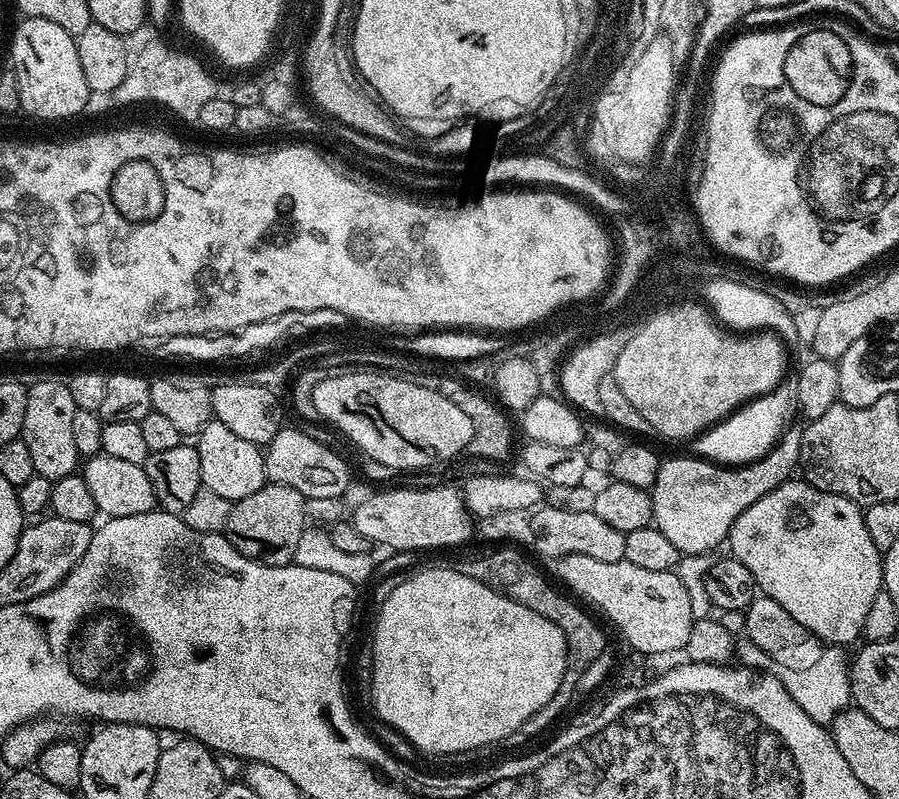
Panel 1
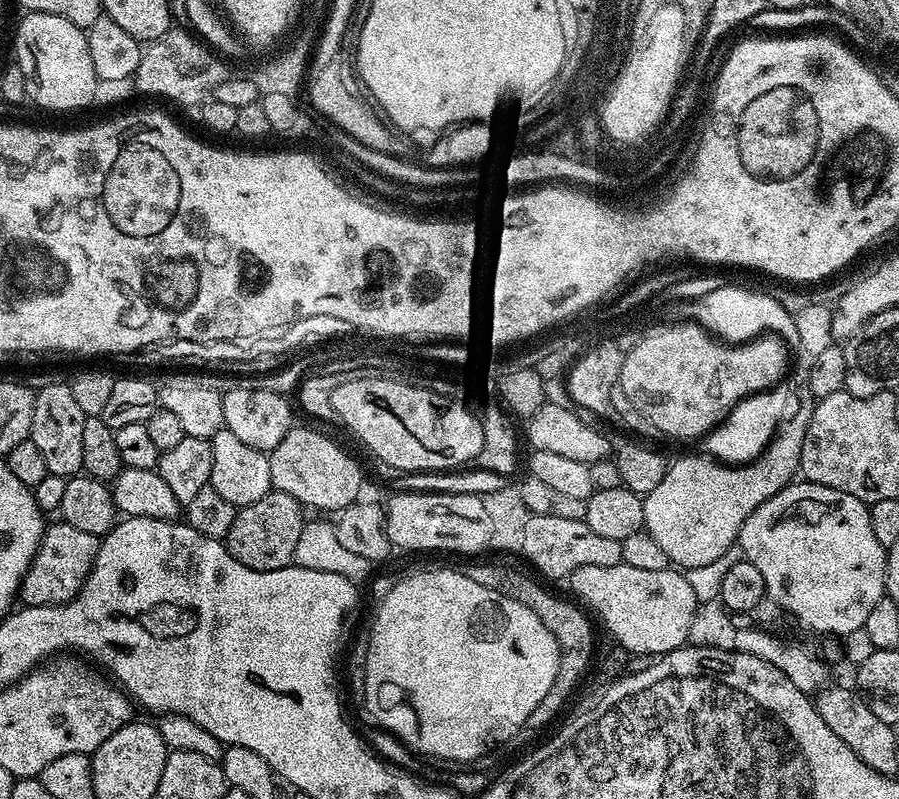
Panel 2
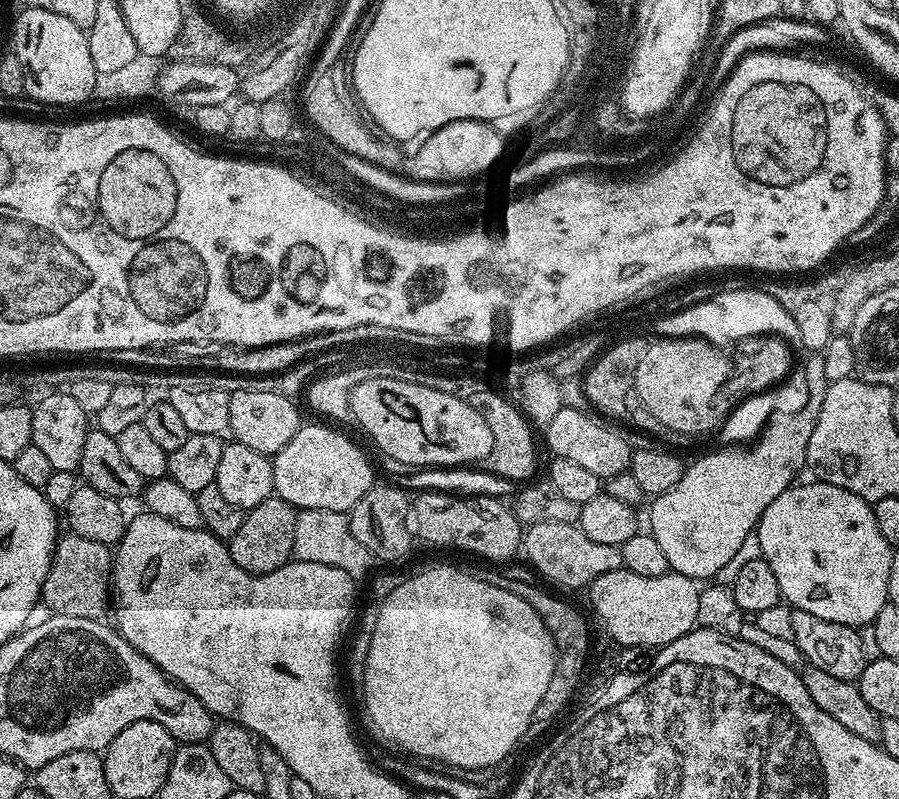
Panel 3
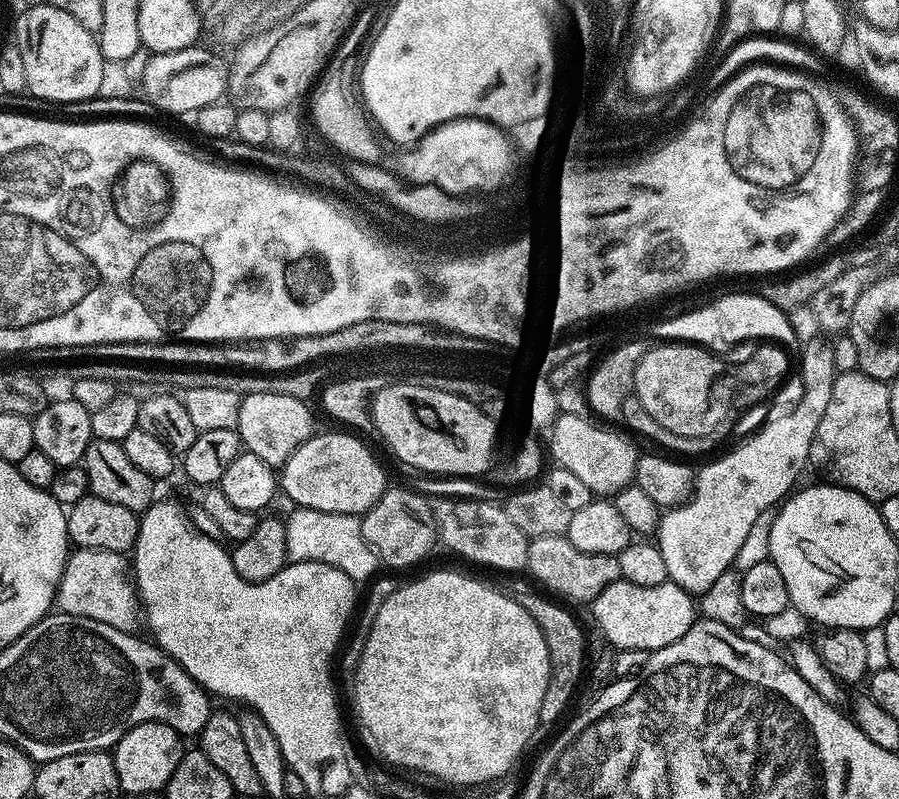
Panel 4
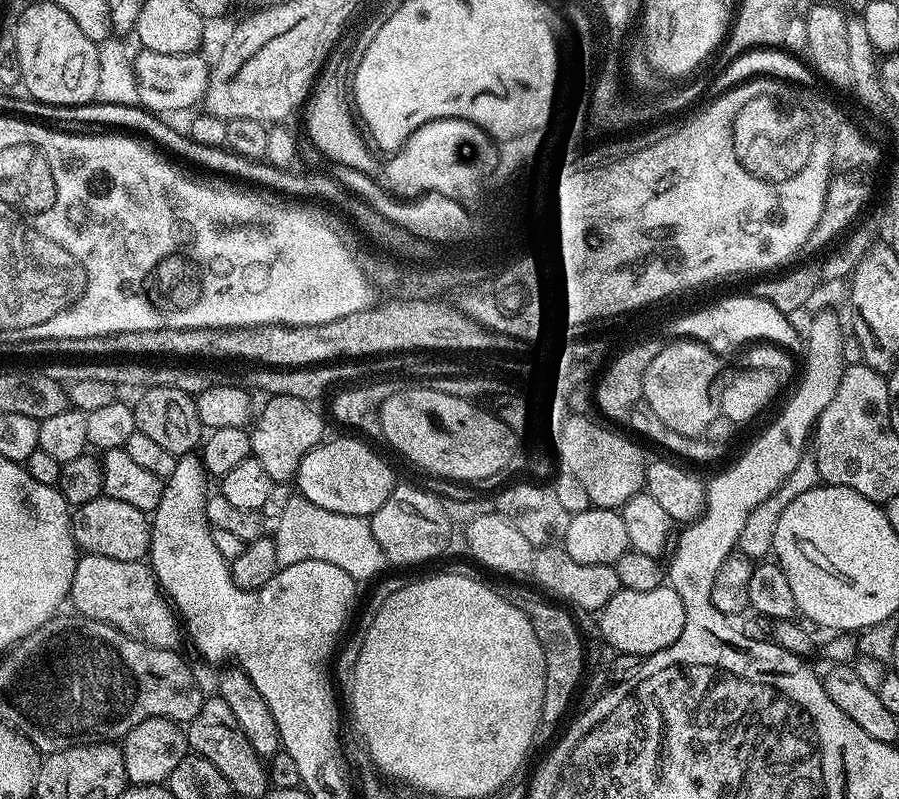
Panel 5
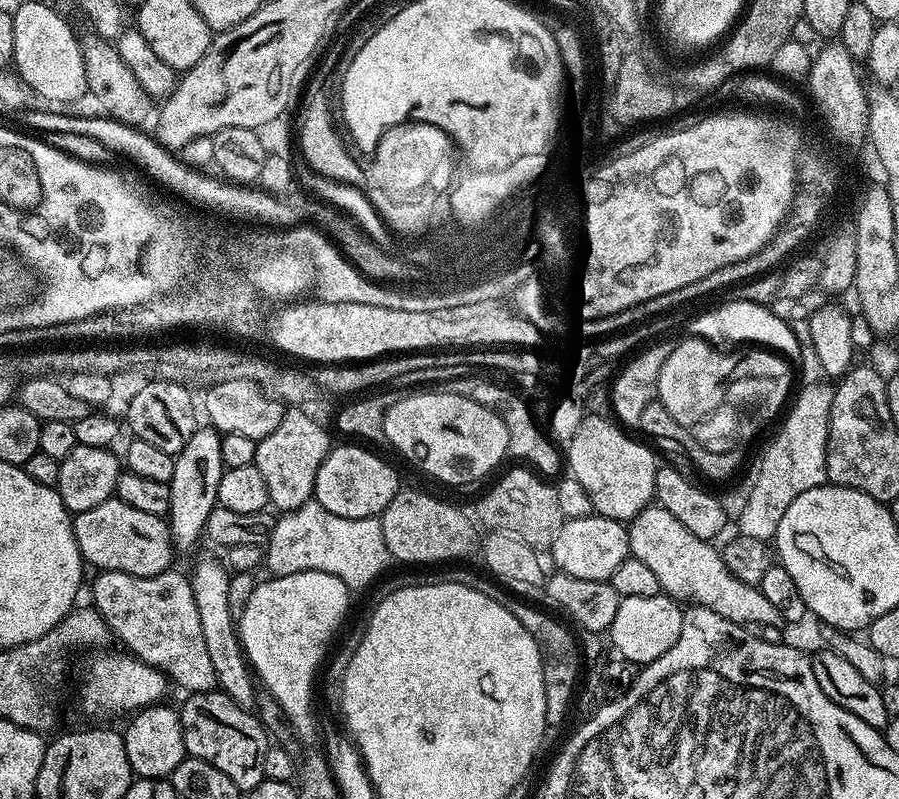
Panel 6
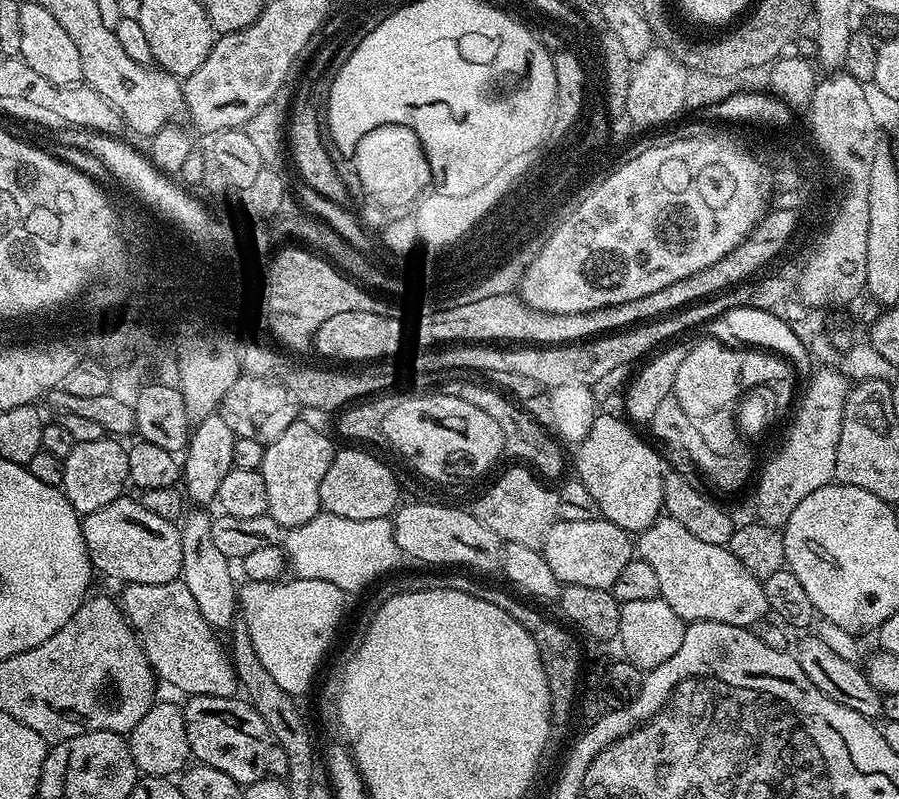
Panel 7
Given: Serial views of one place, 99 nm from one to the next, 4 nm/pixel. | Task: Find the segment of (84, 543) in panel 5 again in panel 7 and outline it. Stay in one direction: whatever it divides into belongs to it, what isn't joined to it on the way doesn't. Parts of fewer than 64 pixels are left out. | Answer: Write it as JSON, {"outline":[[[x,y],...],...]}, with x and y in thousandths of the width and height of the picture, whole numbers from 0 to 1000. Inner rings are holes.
{"outline":[[[139,618],[133,625],[122,628],[122,633],[113,633],[113,638],[97,642],[91,651],[91,673],[96,678],[98,697],[103,712],[125,726],[133,726],[140,731],[179,731],[201,725],[202,713],[202,673],[200,662],[192,652],[176,648],[168,638],[162,638],[155,625]]]}

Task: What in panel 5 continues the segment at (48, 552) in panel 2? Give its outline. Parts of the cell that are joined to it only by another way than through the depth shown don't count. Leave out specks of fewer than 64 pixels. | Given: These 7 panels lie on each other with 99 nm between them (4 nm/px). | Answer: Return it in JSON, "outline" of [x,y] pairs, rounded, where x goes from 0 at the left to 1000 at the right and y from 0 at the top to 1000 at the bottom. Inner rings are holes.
{"outline":[[[90,695],[85,702],[78,756],[88,770],[127,783],[133,791],[172,811],[199,812],[202,781],[182,745],[178,727],[160,701],[131,703],[127,698]]]}

